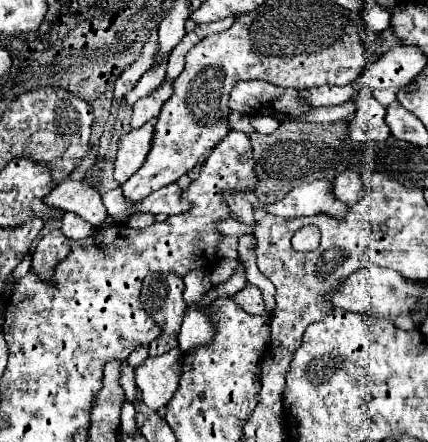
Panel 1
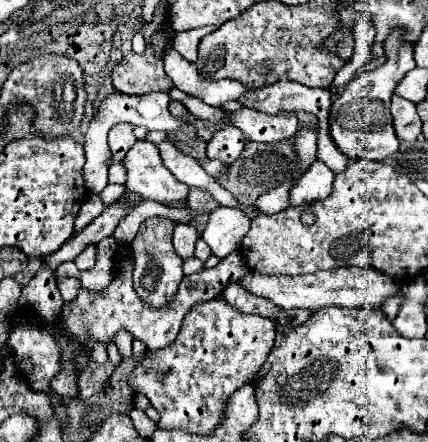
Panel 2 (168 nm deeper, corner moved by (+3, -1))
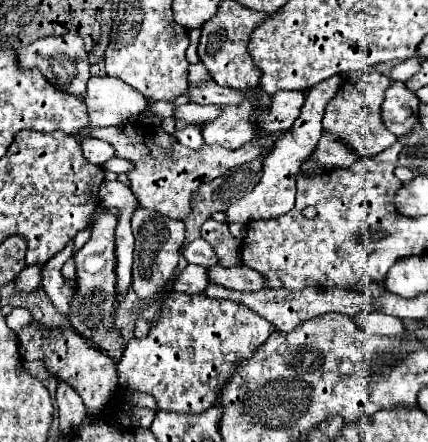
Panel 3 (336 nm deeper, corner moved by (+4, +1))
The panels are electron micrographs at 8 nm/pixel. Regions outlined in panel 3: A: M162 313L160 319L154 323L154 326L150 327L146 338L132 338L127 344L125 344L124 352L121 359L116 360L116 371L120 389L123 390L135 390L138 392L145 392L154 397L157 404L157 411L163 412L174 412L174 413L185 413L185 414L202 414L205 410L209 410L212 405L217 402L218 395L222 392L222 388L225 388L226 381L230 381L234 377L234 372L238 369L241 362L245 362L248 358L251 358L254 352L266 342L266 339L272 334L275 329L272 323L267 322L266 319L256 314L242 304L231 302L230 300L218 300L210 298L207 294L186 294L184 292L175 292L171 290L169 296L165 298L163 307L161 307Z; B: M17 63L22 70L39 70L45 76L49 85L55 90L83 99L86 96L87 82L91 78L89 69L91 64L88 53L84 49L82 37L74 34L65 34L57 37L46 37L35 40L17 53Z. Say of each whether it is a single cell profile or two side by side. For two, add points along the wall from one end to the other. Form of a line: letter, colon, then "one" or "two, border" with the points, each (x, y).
A: one
B: one

